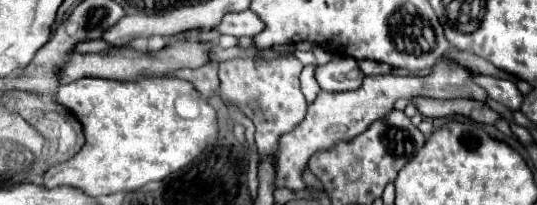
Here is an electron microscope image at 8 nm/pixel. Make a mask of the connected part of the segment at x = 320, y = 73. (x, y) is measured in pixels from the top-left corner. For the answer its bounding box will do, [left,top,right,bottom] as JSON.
[315,54,363,92]

